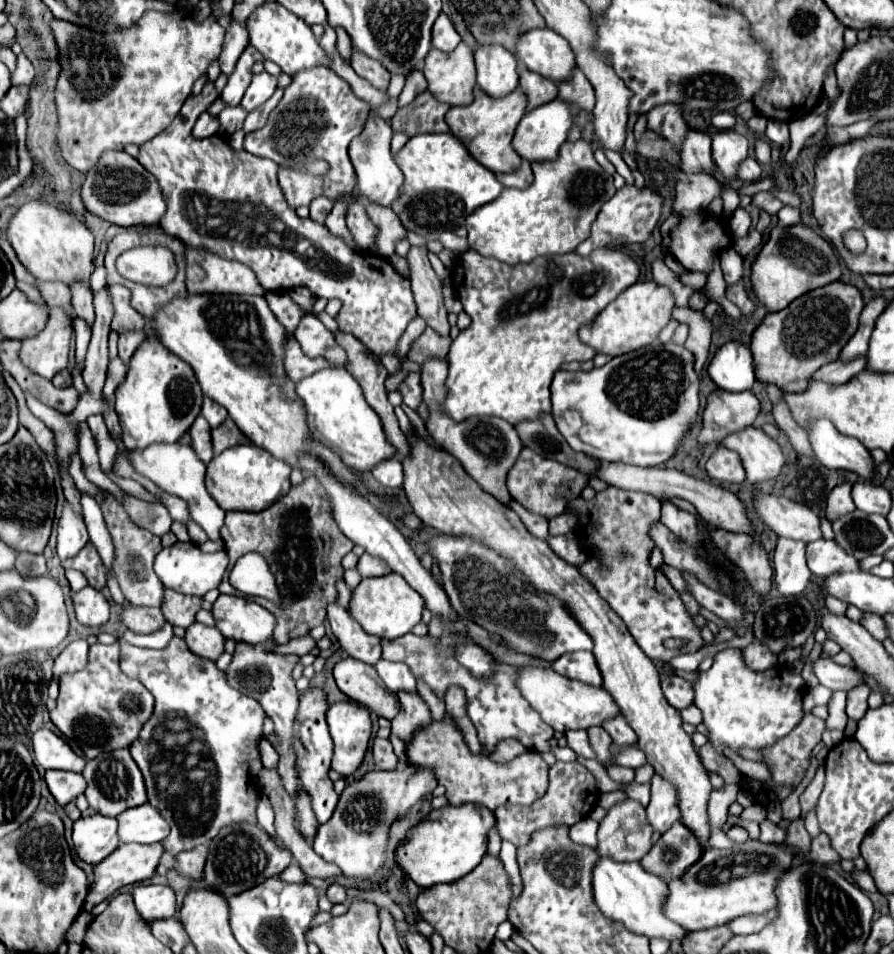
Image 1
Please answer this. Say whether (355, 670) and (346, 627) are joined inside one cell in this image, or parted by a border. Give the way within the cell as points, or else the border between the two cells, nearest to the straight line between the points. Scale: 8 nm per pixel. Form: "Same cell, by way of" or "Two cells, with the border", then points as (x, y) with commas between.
Two cells, with the border (345, 655), (353, 657), (355, 660), (368, 663), (368, 665), (374, 666)

